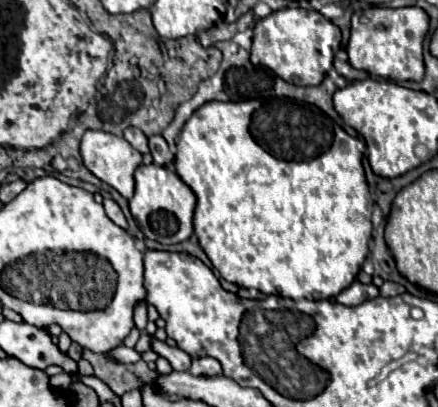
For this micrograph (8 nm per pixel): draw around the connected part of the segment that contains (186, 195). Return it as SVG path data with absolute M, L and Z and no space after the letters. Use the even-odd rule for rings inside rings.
M141 164L135 170L135 196L129 200L129 208L147 238L165 246L187 240L193 234L195 204L197 198L193 190L175 172L155 164Z

